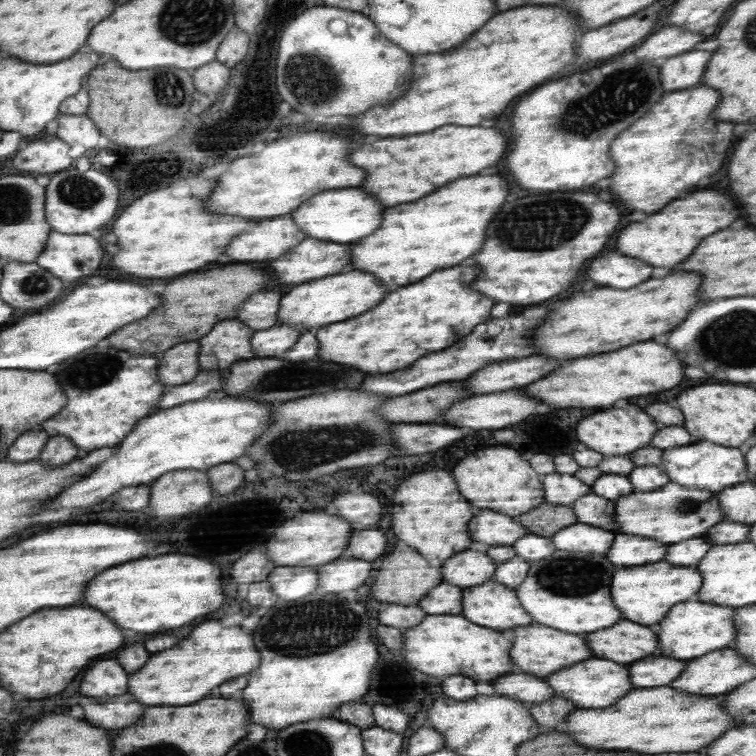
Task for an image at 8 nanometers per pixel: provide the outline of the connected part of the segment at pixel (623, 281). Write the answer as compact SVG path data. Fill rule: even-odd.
M606 252L606 256L592 260L590 268L586 268L586 276L592 282L622 290L638 286L640 282L648 280L650 274L652 274L650 264L622 256L618 252Z

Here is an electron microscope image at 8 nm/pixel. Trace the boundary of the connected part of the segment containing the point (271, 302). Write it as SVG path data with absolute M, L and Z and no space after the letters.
M258 292L258 296L250 296L246 304L242 304L242 312L238 312L236 320L248 324L252 330L268 330L276 322L276 308L280 302L278 292Z

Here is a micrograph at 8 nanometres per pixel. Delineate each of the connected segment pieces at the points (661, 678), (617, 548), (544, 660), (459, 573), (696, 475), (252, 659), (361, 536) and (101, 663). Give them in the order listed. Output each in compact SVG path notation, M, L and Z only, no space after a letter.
M646 656L646 660L638 660L630 664L630 676L634 676L634 684L646 686L668 686L672 680L680 676L686 662L662 656Z
M616 534L612 542L612 550L608 550L606 558L616 566L640 566L640 564L662 560L664 552L666 552L666 544L660 544L656 540Z
M528 625L525 627L514 627L514 664L518 664L518 672L526 672L532 676L548 676L556 672L558 668L566 668L574 662L582 662L590 658L588 641L582 636L574 636L568 632L562 632L556 628L544 625Z
M476 550L459 552L437 565L441 567L441 572L446 572L442 581L458 585L462 589L489 583L499 566L492 557Z
M698 442L690 446L676 446L676 448L664 450L662 466L672 482L686 484L686 488L706 488L708 492L718 492L722 488L749 480L744 454L738 448L724 448L710 442Z
M218 620L198 624L176 648L154 654L138 672L130 674L130 694L146 706L188 706L202 700L226 680L252 672L260 662L252 636L242 628L224 628Z
M358 530L358 532L353 532L353 540L349 544L349 550L346 550L341 558L377 562L378 558L385 554L386 545L384 532L380 532L380 530Z
M98 660L90 672L84 672L80 692L90 698L106 700L110 696L126 694L128 672L116 660Z

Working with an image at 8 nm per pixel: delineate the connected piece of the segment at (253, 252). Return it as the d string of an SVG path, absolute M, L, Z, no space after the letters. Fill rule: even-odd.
M291 215L264 219L250 225L242 236L238 236L238 240L234 240L234 244L230 244L230 248L226 248L222 264L271 261L302 239L306 238Z

